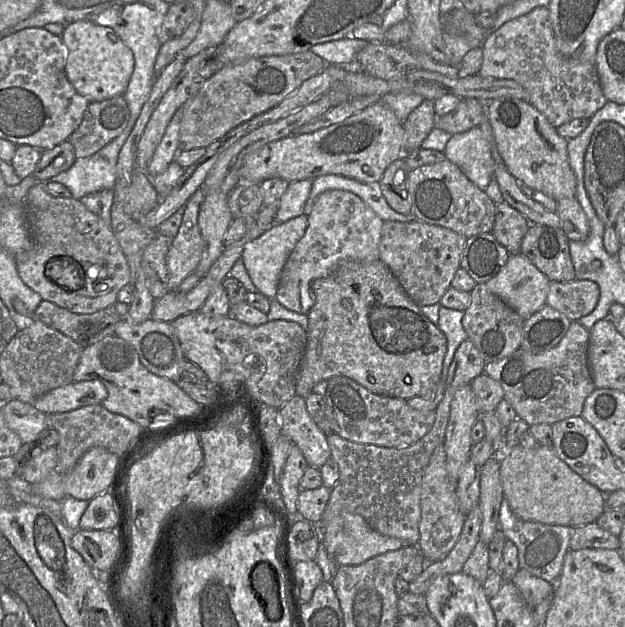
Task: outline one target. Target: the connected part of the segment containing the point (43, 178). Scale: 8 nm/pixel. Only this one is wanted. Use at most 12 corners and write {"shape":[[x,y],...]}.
{"shape":[[66,140],[42,151],[32,176],[48,182],[70,169],[74,147]]}

